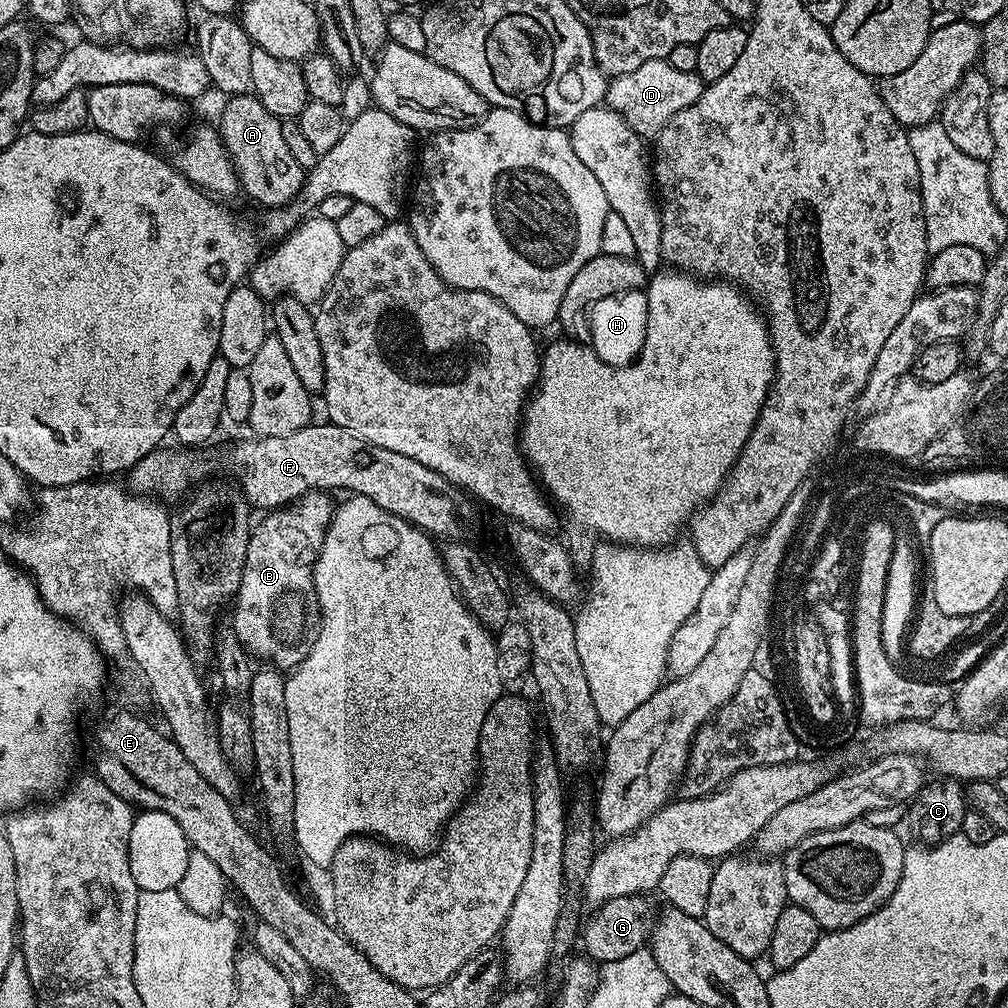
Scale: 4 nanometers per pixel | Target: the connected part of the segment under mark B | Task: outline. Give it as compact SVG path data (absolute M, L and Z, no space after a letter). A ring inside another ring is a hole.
M317 490L314 492L308 492L306 495L300 497L299 500L279 509L272 510L267 513L268 516L259 525L258 523L253 527L252 535L248 537L248 549L246 550L246 566L242 570L242 582L240 588L236 591L234 597L234 605L236 609L232 612L232 623L230 623L230 629L237 636L238 642L244 649L247 649L253 657L257 656L272 656L271 663L275 667L281 670L291 670L296 667L297 664L301 664L304 661L304 655L307 654L310 641L315 637L318 631L318 625L320 622L320 605L316 602L314 595L316 587L312 581L312 568L316 564L316 560L320 556L320 547L324 541L324 529L328 527L328 523L332 521L332 513L334 511L334 504L331 504L327 500L323 491Z

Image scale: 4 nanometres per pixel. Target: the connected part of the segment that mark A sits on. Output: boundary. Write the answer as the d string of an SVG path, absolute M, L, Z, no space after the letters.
M255 94L234 96L227 102L229 104L220 116L218 131L232 156L243 195L248 195L265 208L285 207L302 190L306 169L298 166L294 154L290 154L290 149L286 146L281 117L270 114L270 110L262 106Z

